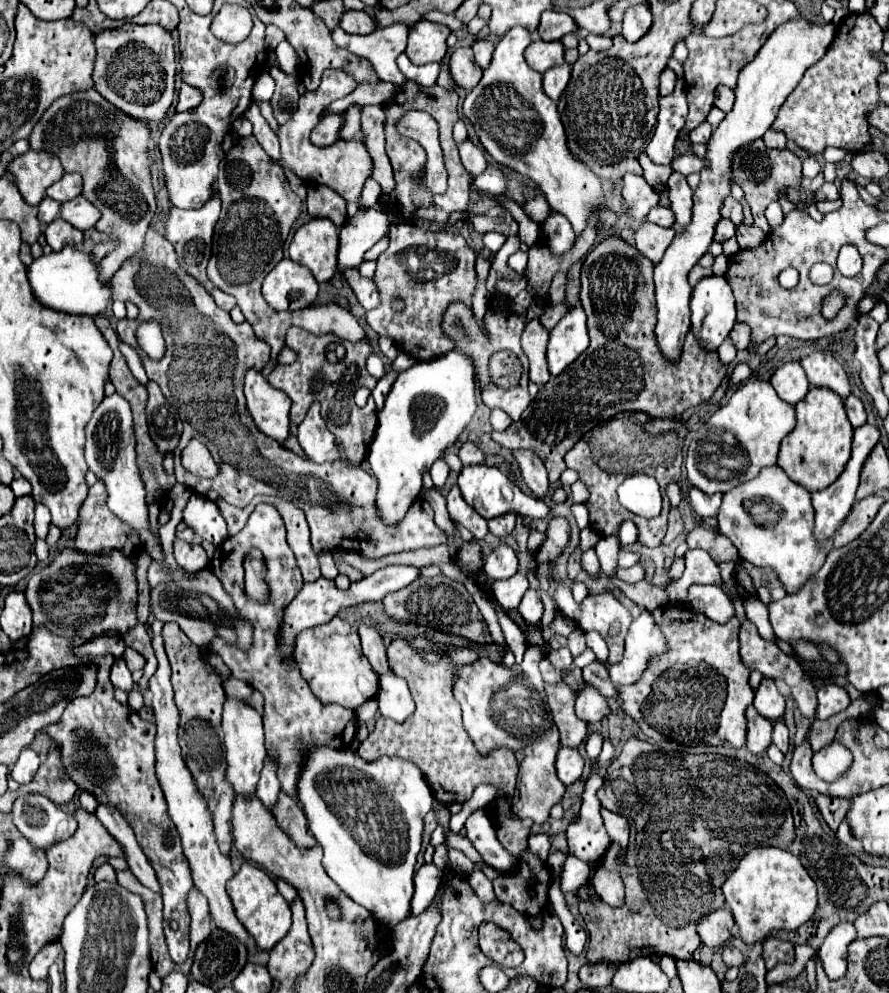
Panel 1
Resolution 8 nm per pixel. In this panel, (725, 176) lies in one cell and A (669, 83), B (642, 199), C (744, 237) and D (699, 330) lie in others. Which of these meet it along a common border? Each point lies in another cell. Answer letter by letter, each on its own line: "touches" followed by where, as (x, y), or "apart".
A: apart
B: apart
C: apart
D: touches (690, 309)

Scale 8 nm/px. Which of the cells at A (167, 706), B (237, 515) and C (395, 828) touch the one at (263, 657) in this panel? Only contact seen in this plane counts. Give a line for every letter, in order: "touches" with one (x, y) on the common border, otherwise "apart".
A: apart
B: touches (245, 523)
C: touches (305, 755)

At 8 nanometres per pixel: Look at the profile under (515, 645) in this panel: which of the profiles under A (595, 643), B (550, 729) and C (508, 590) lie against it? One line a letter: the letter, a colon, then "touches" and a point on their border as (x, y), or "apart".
A: apart
B: touches (522, 658)
C: touches (499, 604)

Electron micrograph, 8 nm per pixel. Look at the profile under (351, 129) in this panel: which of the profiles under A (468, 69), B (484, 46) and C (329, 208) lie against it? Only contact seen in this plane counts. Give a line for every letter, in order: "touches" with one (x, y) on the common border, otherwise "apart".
A: apart
B: apart
C: apart

